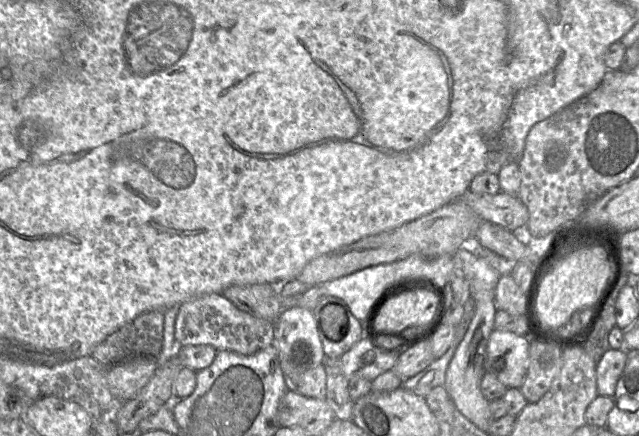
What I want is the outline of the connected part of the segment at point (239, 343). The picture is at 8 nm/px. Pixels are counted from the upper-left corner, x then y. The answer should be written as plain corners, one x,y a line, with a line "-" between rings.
211,293
179,306
174,335
177,346
211,345
217,351
252,355
274,343
275,325
239,310
222,294

